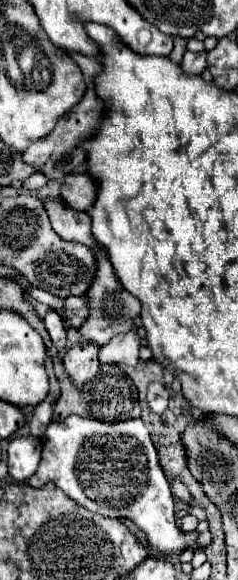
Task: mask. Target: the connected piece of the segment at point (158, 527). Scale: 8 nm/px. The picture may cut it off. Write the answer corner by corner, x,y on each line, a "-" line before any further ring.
71,415
63,421
51,421
43,437
43,457
37,473
29,479
31,487
51,481
93,513
133,521
147,533
147,543
157,553
167,555
197,545
197,533
179,533
173,521
175,503
169,481
141,419
103,423

